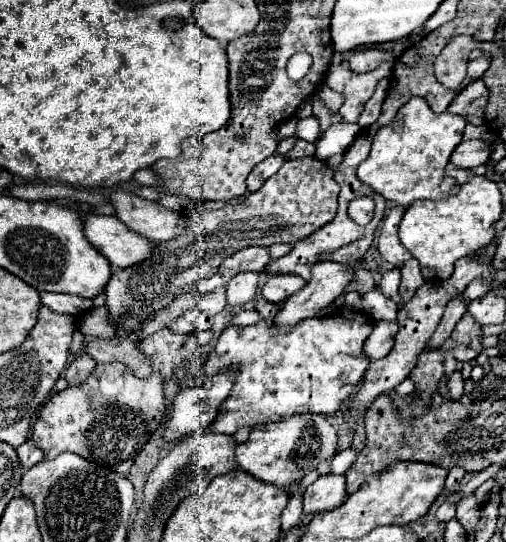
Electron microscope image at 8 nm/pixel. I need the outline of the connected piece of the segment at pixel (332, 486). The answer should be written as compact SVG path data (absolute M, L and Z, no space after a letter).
M320 475L304 493L304 511L306 513L324 513L342 505L346 493L344 475Z

